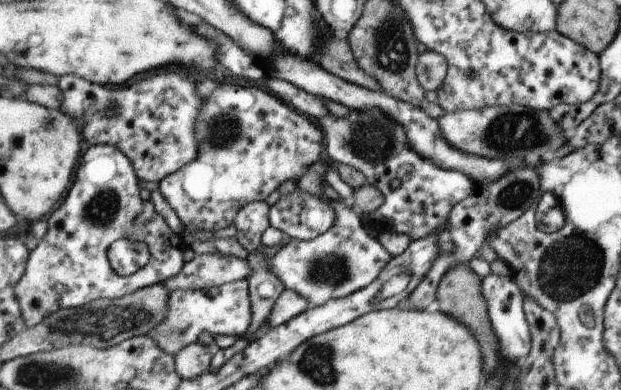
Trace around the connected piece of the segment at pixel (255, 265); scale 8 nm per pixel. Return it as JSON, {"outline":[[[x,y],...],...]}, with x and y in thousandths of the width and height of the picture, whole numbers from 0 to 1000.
{"outline":[[[419,646],[398,651],[396,667],[401,677],[399,767],[404,772],[406,818],[390,864],[404,864],[428,823],[443,769],[459,736],[446,708],[427,687],[427,654]]]}

